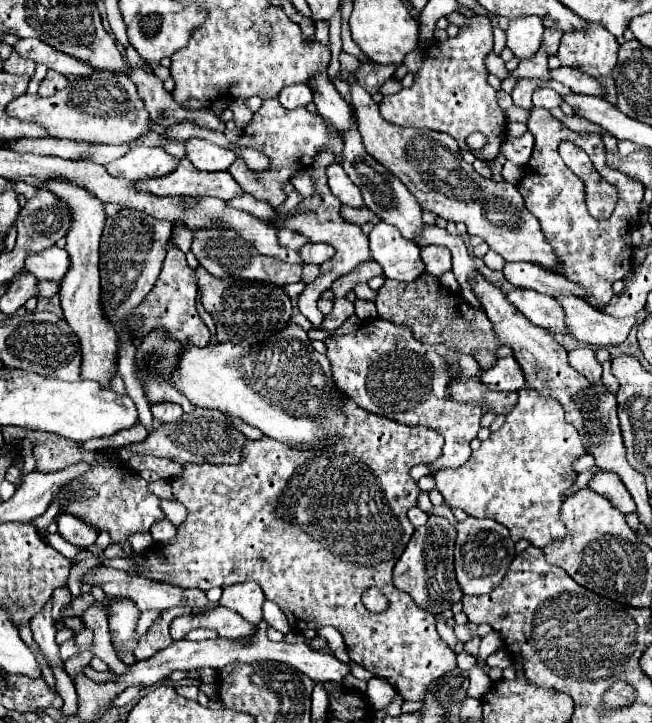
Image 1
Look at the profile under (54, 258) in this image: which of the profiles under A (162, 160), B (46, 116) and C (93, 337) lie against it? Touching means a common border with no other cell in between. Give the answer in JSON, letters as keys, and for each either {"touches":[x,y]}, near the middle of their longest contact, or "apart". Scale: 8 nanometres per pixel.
{"A":"apart","B":"apart","C":{"touches":[68,263]}}

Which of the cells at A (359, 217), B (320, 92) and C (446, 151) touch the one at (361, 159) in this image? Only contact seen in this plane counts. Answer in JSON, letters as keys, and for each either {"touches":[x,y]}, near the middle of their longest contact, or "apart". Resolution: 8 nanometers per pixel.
{"A":{"touches":[373,211]},"B":{"touches":[348,129]},"C":{"touches":[386,168]}}

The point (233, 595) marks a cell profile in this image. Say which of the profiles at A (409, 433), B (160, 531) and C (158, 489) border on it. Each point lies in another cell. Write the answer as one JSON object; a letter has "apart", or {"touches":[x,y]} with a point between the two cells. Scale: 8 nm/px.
{"A":{"touches":[248,580]},"B":"apart","C":"apart"}

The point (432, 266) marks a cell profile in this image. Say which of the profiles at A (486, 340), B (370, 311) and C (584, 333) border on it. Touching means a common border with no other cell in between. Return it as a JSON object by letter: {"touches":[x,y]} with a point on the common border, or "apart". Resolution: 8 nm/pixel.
{"A":{"touches":[432,274]},"B":"apart","C":"apart"}

